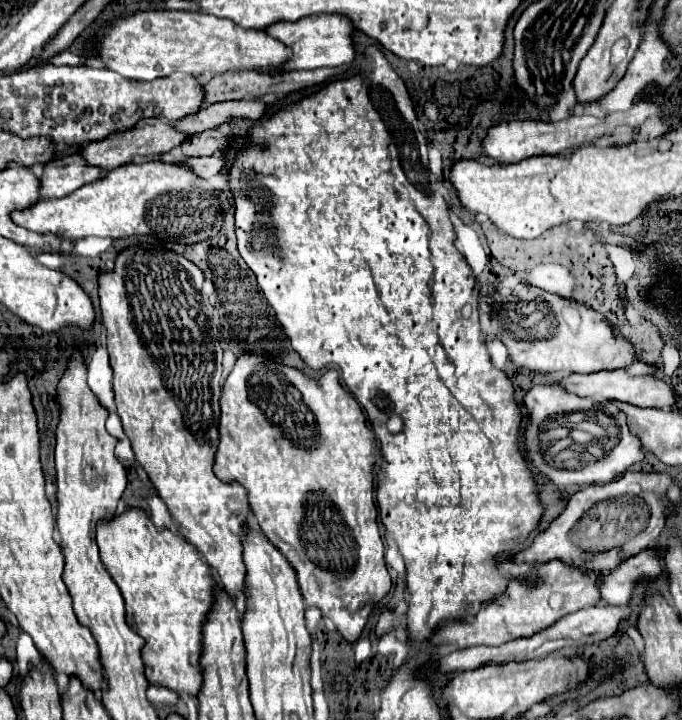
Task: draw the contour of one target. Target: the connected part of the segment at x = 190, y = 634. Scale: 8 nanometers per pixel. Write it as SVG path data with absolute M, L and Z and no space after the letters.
M126 509L126 513L114 517L114 521L102 521L98 525L96 539L100 547L100 559L126 601L126 621L146 641L142 659L146 663L146 677L150 685L162 685L178 695L186 693L196 697L202 687L202 627L212 611L214 589L218 585L212 569L200 559L200 553L194 549L194 545L168 529L156 531L152 519L140 509Z

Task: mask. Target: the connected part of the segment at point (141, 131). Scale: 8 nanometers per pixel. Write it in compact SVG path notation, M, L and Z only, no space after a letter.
M146 119L146 121L140 121L134 129L126 131L126 133L114 133L114 137L108 137L106 141L96 141L96 143L86 145L82 153L86 155L86 161L90 161L90 165L98 165L98 167L110 171L120 165L140 161L144 157L156 157L156 155L168 153L168 151L180 147L190 137L192 137L190 133L178 131L172 123L166 123L162 119Z

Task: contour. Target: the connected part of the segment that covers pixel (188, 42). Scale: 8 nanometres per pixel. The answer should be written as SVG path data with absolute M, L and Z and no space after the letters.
M148 11L116 19L114 27L102 33L98 47L108 69L144 81L170 77L176 71L206 79L240 71L278 75L284 73L282 65L292 57L292 49L266 31L244 29L230 19L188 11Z

